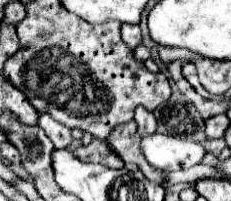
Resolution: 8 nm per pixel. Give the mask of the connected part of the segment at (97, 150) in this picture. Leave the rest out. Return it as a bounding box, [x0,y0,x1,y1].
[72,138,124,168]

